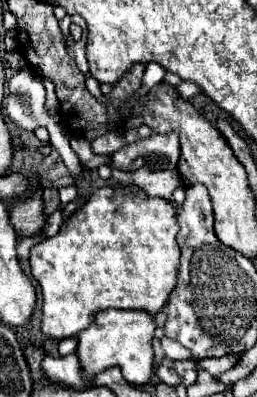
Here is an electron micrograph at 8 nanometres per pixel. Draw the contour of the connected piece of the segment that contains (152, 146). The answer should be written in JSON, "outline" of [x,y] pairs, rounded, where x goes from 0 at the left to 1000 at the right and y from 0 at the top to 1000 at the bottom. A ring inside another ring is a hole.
{"outline":[[[591,338],[521,363],[498,363],[428,393],[428,423],[521,433],[553,418],[591,428],[669,428],[700,398],[693,338]]]}

